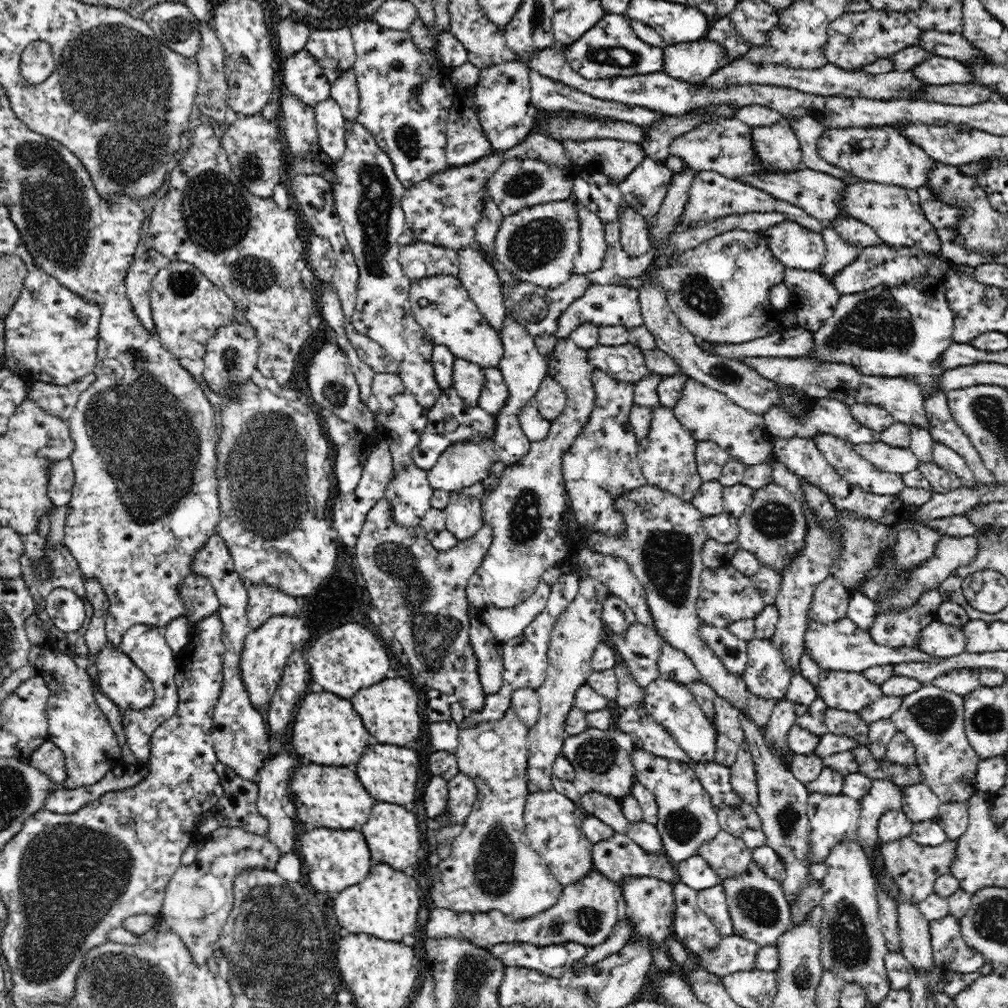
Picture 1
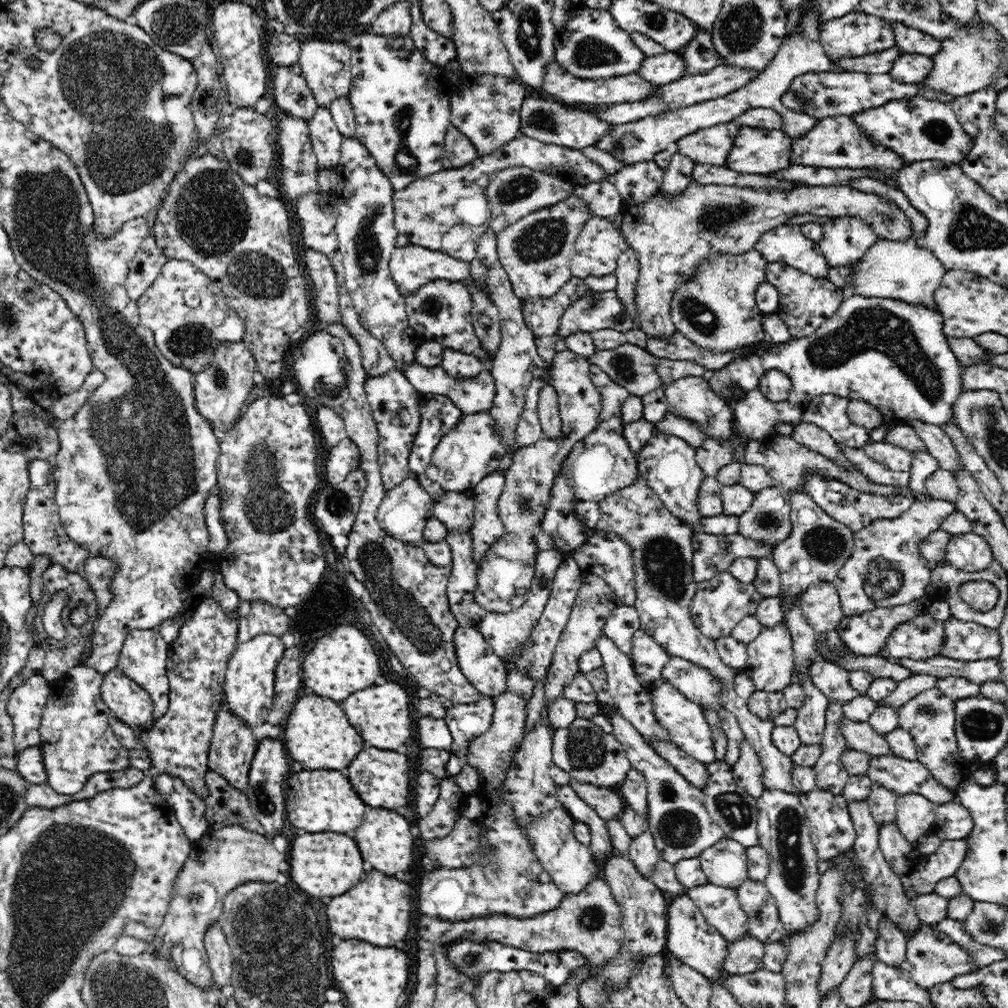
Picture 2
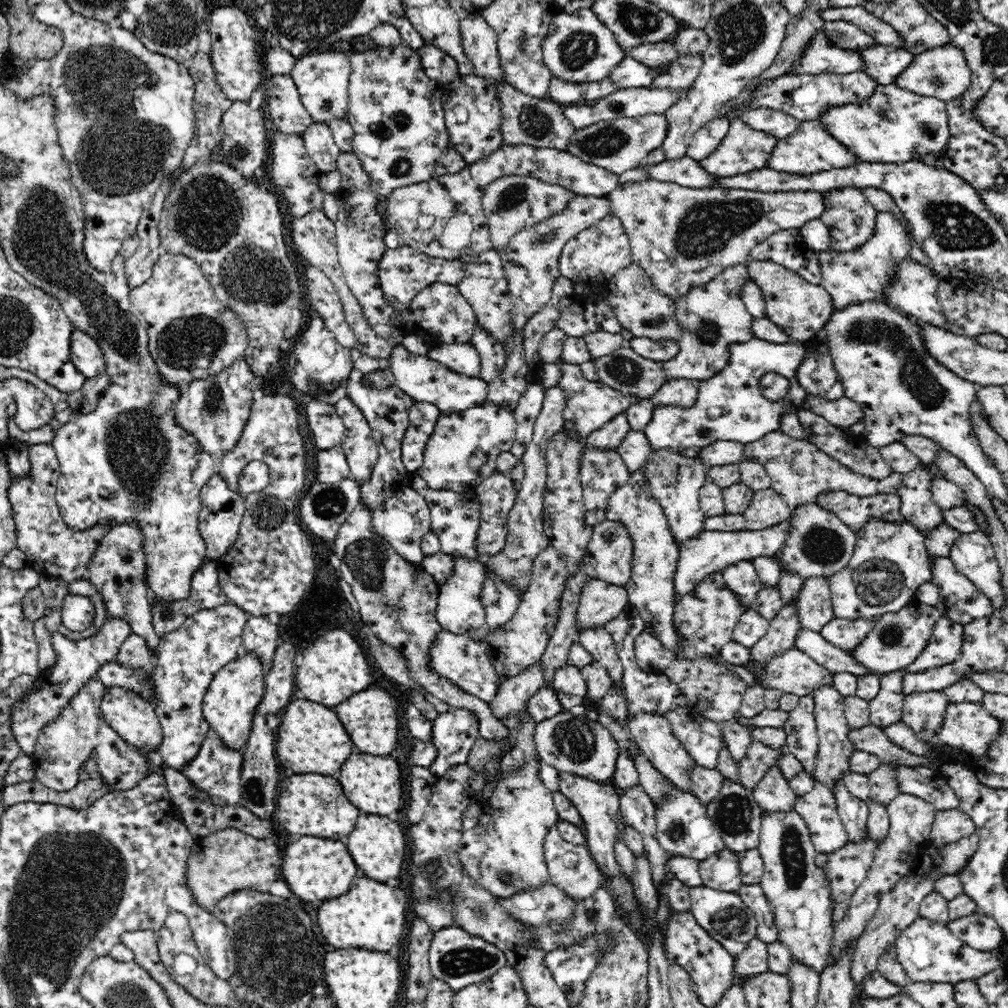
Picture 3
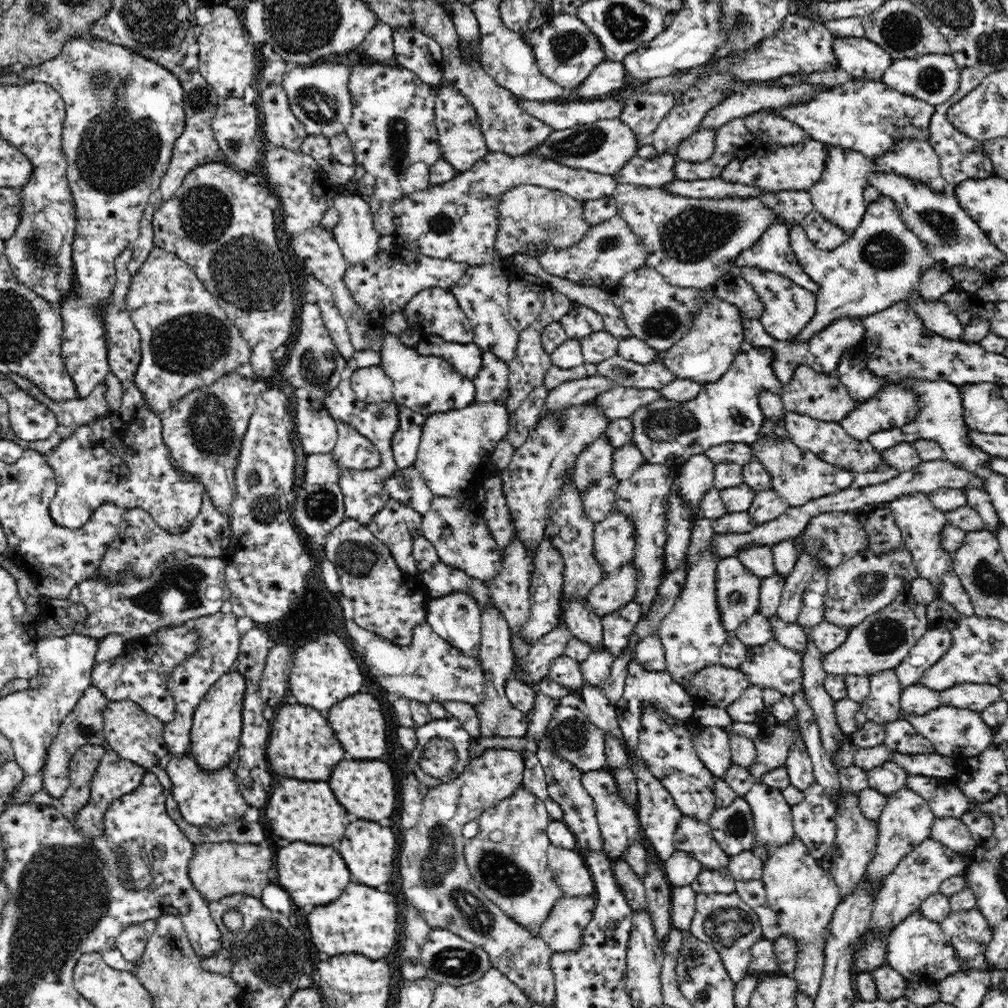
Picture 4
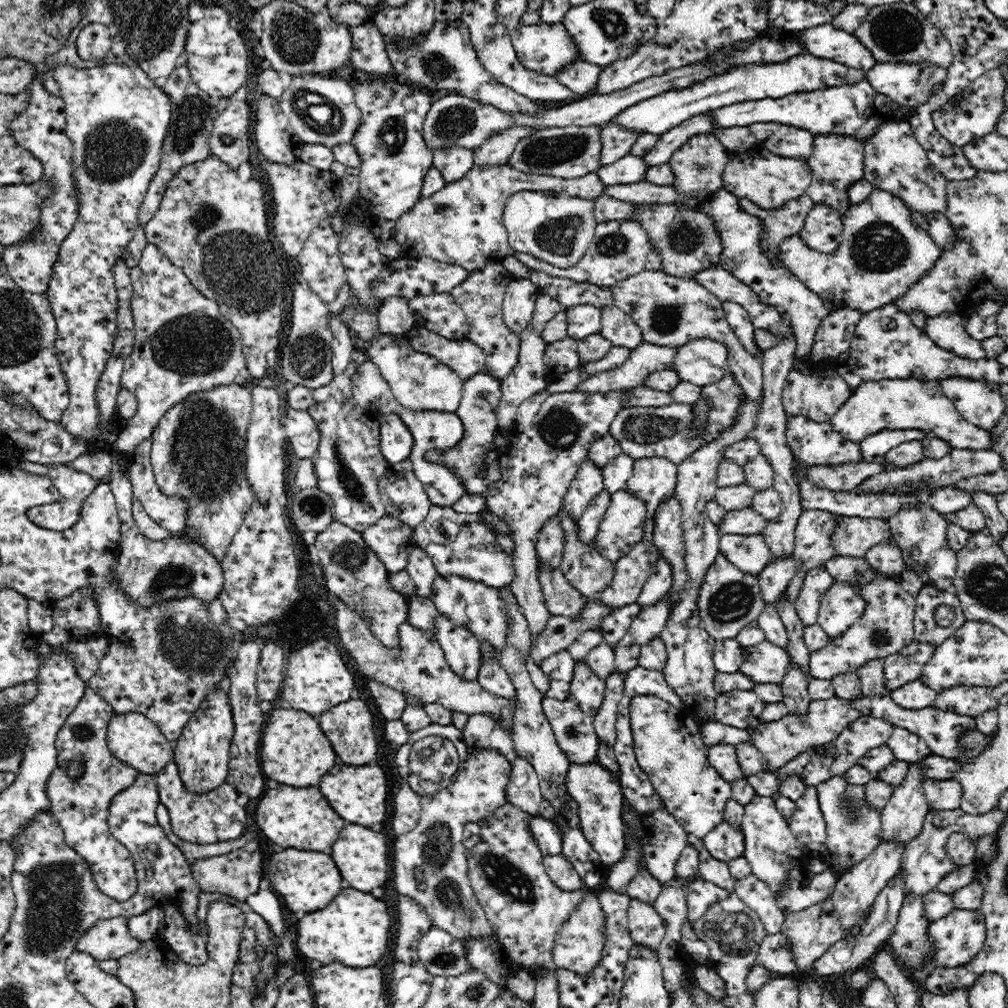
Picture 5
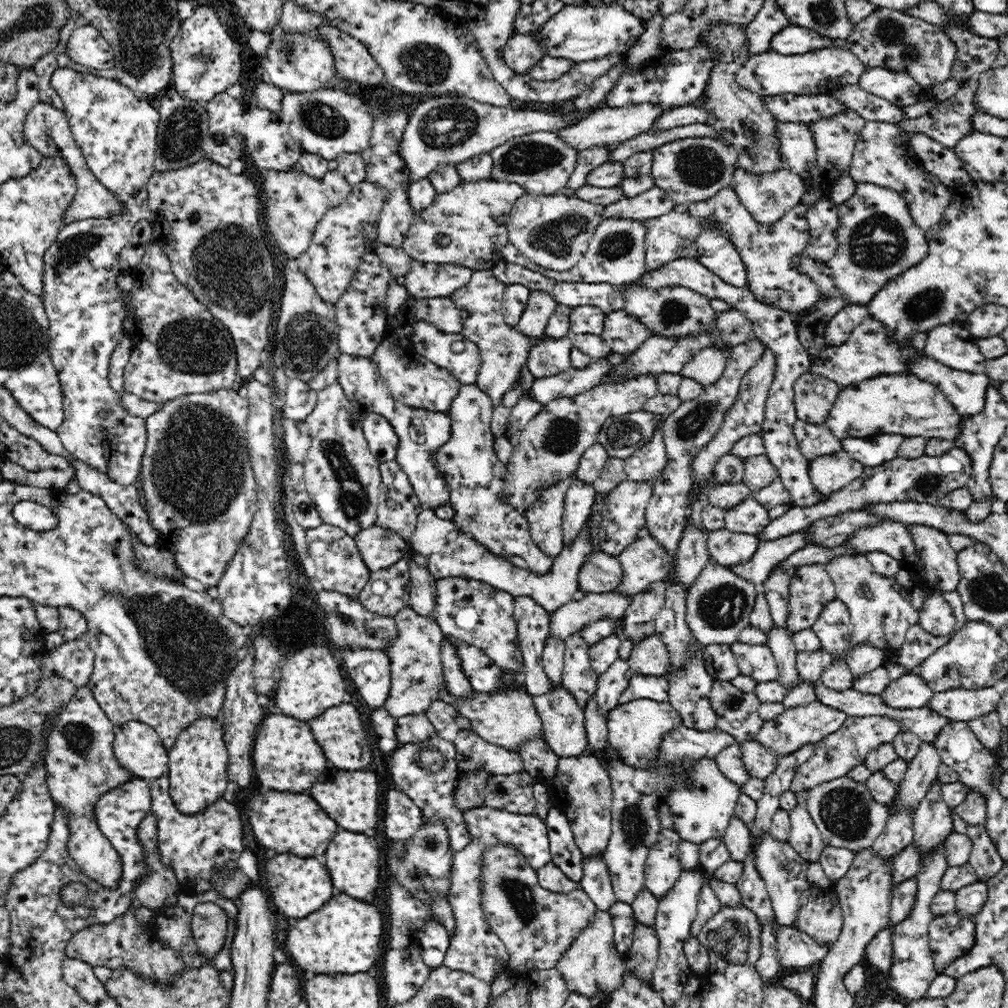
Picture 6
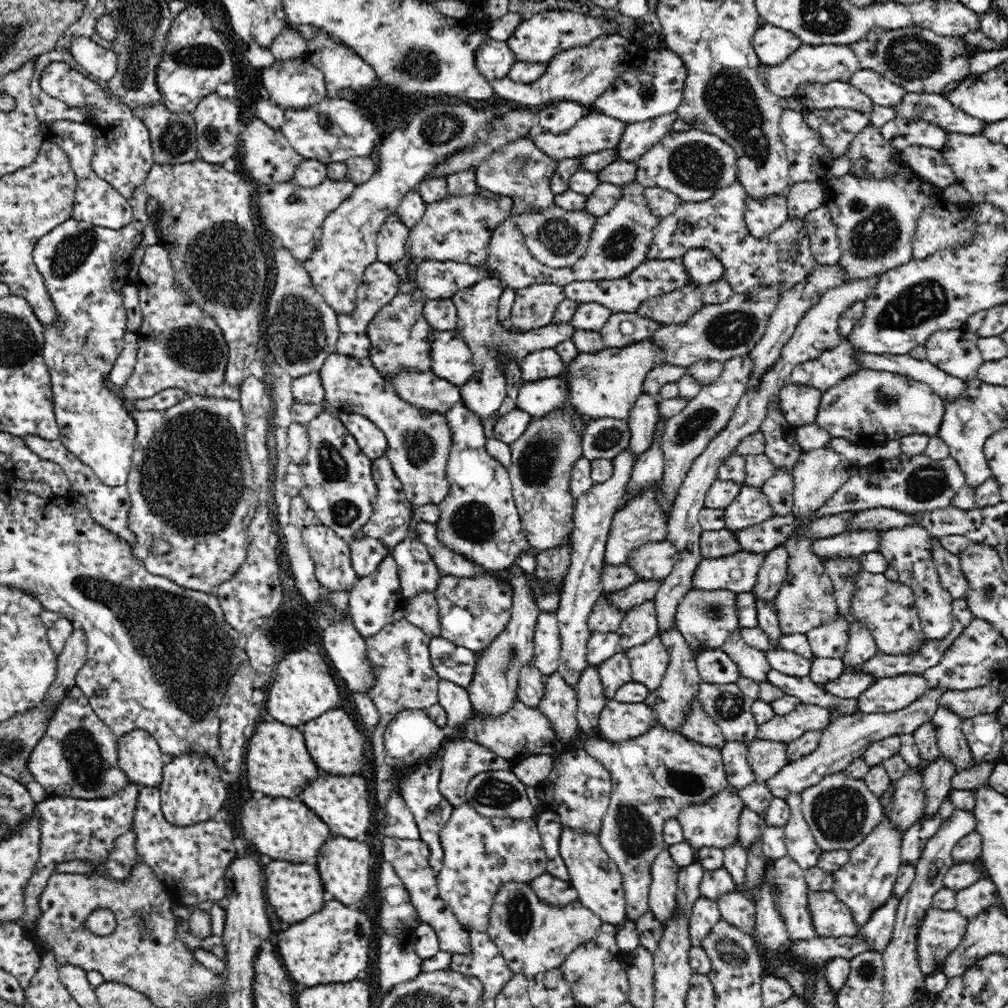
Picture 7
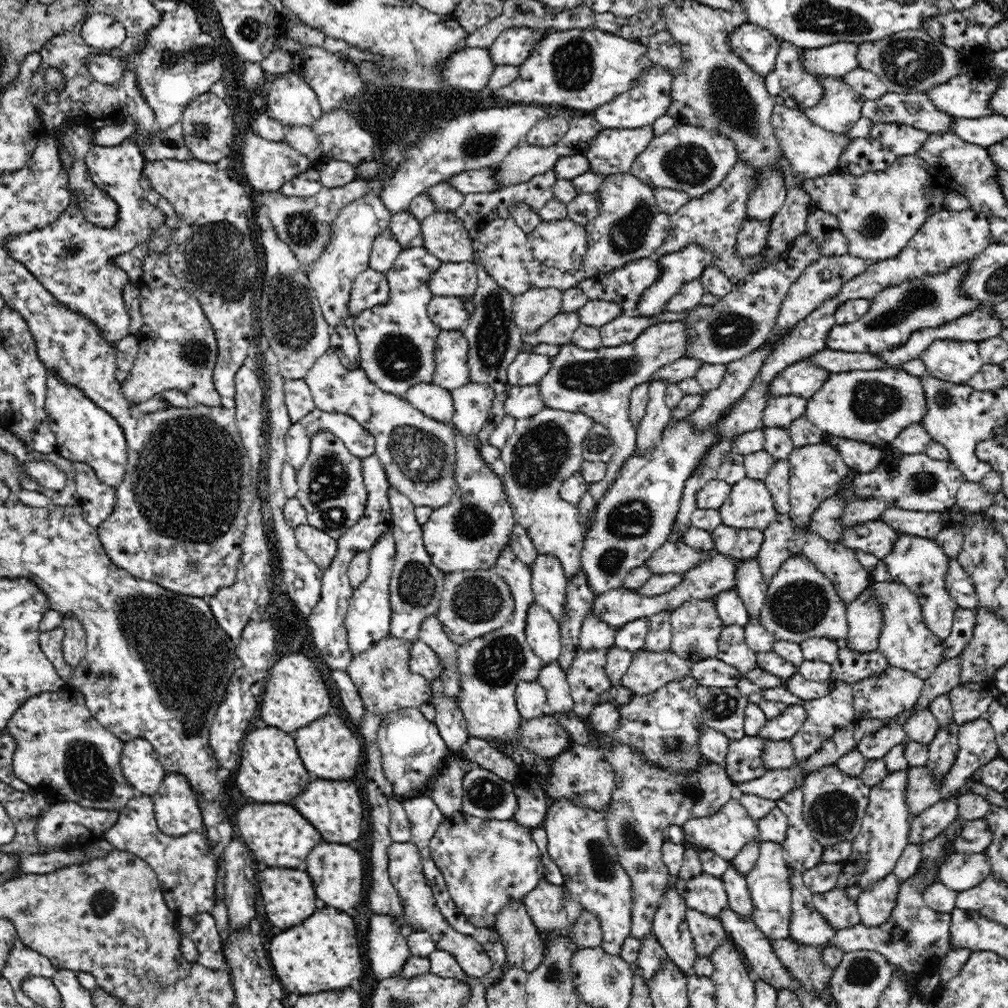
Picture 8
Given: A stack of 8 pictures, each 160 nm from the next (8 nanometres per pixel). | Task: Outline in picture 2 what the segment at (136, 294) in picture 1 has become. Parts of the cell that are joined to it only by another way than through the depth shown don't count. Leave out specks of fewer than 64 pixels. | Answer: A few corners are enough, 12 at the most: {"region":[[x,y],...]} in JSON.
{"region":[[152,230],[129,262],[132,301],[158,278],[168,259]]}

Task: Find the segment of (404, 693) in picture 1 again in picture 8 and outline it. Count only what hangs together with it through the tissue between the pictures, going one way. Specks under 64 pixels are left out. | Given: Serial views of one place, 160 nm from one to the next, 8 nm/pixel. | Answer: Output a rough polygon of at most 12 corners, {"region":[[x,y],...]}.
{"region":[[336,714],[293,737],[313,778],[350,781],[363,745]]}

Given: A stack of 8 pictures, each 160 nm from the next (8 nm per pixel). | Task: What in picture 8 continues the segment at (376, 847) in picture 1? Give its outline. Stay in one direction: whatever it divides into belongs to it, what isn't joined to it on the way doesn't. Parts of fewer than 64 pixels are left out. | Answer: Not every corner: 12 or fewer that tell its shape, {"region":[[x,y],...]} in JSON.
{"region":[[325,842],[306,857],[317,898],[342,912],[364,894],[362,856]]}

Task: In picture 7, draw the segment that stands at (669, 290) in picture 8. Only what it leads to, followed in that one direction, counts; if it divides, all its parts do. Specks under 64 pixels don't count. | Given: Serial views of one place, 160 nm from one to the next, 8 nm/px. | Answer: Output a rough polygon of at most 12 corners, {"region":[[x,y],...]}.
{"region":[[708,248],[681,256],[694,286],[724,279],[724,266]]}

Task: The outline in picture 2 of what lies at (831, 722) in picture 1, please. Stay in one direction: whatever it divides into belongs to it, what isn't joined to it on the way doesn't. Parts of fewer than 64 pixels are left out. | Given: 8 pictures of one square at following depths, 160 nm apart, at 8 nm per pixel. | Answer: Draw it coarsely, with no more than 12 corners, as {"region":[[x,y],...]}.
{"region":[[843,716],[839,731],[848,749],[892,755],[885,736],[868,722]]}

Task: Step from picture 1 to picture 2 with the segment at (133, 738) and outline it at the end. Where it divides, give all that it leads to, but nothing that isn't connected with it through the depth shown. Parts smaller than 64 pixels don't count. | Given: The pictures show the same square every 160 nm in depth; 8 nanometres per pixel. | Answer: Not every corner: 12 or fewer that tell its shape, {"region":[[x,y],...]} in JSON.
{"region":[[134,629],[116,666],[146,689],[152,720],[169,711],[169,644],[158,629]]}

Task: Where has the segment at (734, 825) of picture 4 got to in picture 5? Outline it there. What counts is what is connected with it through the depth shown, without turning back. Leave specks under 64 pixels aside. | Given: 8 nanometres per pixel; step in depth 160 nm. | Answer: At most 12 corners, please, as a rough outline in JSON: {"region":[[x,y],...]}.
{"region":[[725,820],[706,834],[712,858],[726,863],[743,856],[742,828]]}

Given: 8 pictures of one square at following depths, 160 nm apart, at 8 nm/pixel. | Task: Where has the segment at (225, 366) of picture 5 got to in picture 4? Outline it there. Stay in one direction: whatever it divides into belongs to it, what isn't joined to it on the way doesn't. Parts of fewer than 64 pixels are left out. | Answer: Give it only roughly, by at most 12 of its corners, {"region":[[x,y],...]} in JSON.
{"region":[[153,247],[126,307],[168,412],[251,360],[186,261]]}

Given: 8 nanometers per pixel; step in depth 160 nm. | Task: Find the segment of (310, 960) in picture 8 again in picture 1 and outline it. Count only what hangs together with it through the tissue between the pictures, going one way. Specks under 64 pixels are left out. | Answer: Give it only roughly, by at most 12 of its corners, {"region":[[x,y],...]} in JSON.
{"region":[[380,863],[336,894],[350,934],[402,941],[415,932],[420,886]]}

